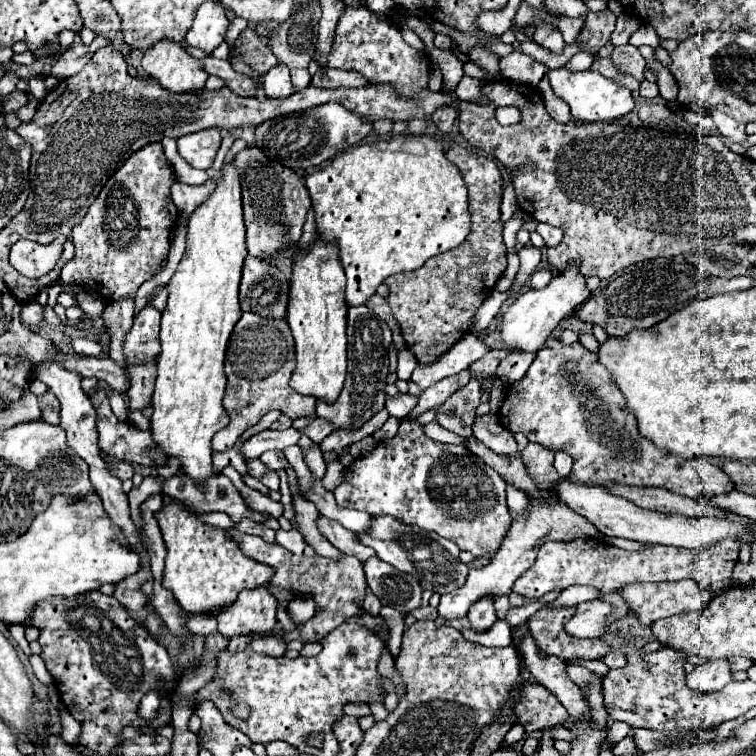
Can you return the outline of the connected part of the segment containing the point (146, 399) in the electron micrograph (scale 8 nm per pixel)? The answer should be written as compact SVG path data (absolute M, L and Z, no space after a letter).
M155 361L131 363L129 379L131 379L131 387L127 391L129 407L131 411L141 411L143 407L151 405L151 393L153 393L153 381L155 381Z

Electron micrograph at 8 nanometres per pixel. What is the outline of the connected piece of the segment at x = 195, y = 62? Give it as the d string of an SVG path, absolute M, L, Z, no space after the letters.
M169 41L149 47L141 65L151 79L171 93L199 93L209 77L201 69L199 59L191 57L179 43Z

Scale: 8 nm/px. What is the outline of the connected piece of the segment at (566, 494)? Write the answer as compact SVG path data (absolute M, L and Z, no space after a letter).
M559 479L555 483L555 495L561 503L571 507L575 513L587 517L603 535L607 537L623 537L641 543L661 543L661 545L675 545L687 549L705 549L725 537L737 537L745 525L737 525L723 519L687 519L681 515L665 515L651 509L641 509L633 501L627 501L619 495L607 493L605 487L597 485L579 485L569 479Z

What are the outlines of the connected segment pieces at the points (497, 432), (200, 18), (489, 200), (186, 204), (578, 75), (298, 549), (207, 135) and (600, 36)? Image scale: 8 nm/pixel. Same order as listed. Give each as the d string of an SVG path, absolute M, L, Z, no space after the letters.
M483 415L477 417L473 423L475 437L485 443L491 451L503 457L521 457L521 451L517 449L517 443L509 429L505 429L495 415Z
M205 1L195 11L195 19L185 35L185 41L193 47L203 49L209 55L215 47L223 43L227 27L229 19L223 5L219 5L219 1Z
M449 145L445 157L457 165L469 189L471 233L455 249L431 257L415 271L395 273L385 279L389 287L389 307L401 325L407 349L411 349L419 363L433 363L447 353L461 337L469 333L471 317L481 303L491 295L495 283L507 267L507 247L501 237L503 223L499 219L499 205L503 195L503 175L493 159L477 155L461 145Z
M175 181L171 185L171 197L173 197L173 203L175 207L179 209L179 213L183 213L185 217L199 205L201 199L205 199L209 193L213 191L213 181L207 181L203 185L185 185L185 183L179 183Z
M567 67L551 69L549 71L549 81L553 87L553 93L563 99L571 107L571 117L575 121L583 123L593 123L593 121L613 121L623 115L627 115L635 103L631 97L631 91L617 81L597 73L597 71L569 71Z
M279 529L277 531L277 543L283 545L285 549L293 551L295 555L311 555L313 549L309 545L305 545L301 533L297 533L297 529L291 529L291 531L285 531L285 529Z
M205 129L177 139L179 155L195 169L209 169L219 145L221 145L219 129Z
M609 9L601 13L589 13L577 39L587 41L585 51L597 53L597 49L609 41L613 29L615 29L615 15Z

